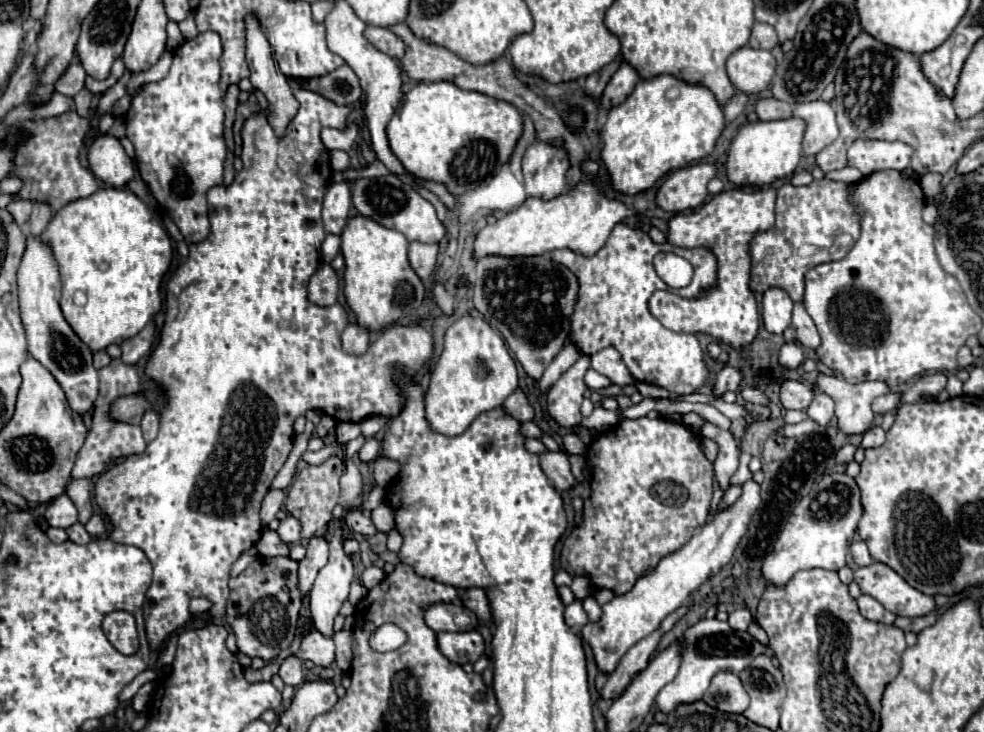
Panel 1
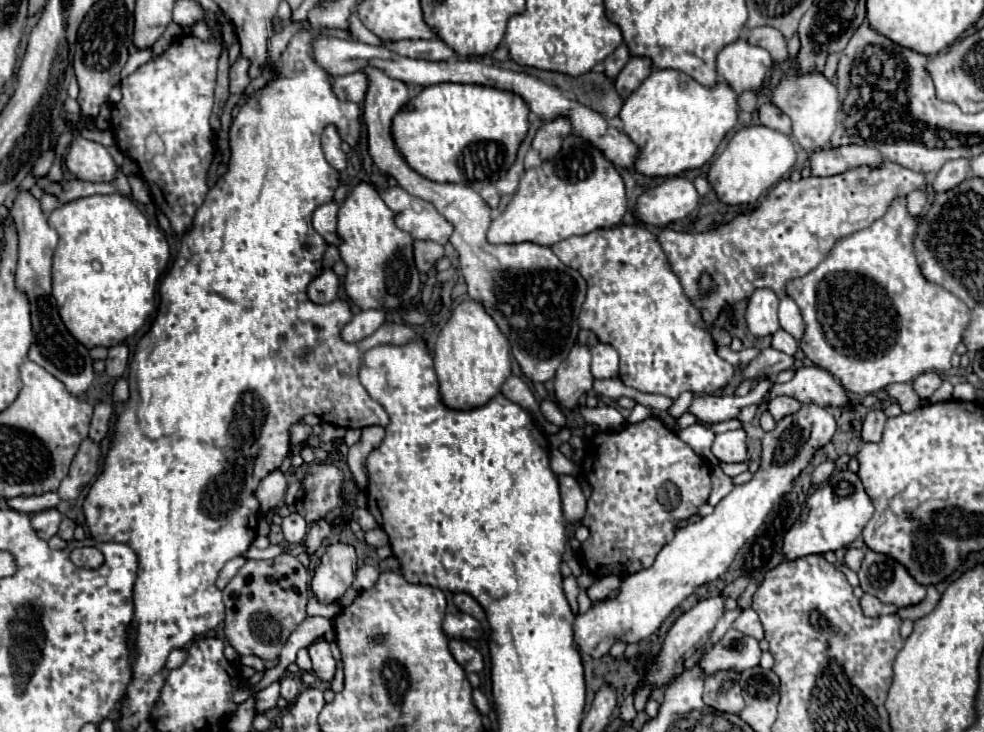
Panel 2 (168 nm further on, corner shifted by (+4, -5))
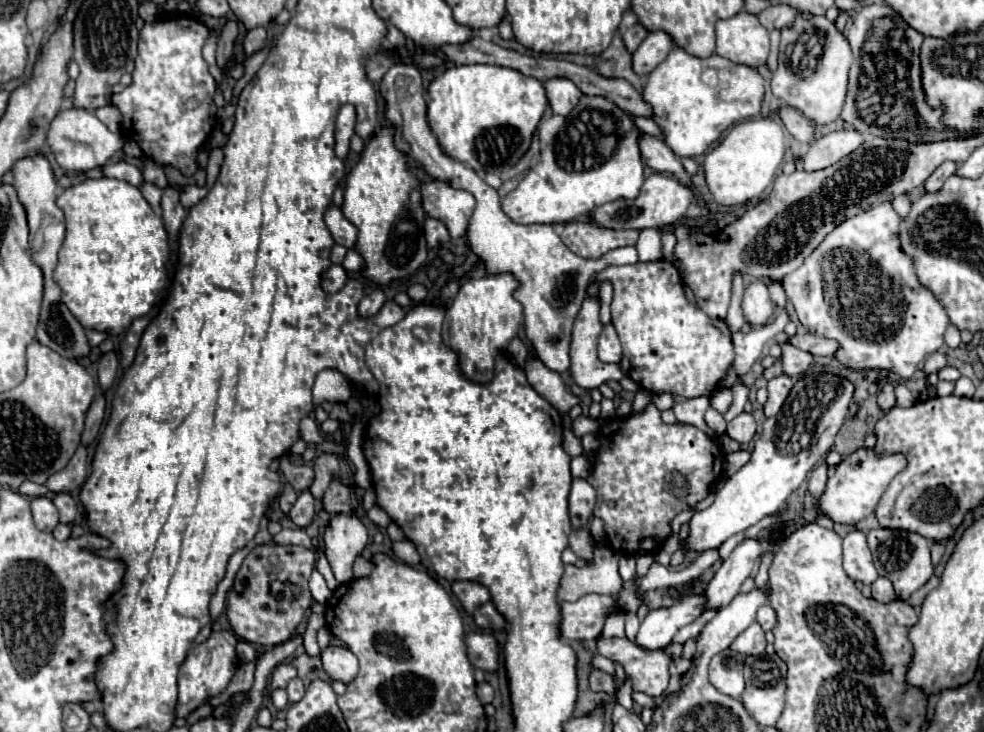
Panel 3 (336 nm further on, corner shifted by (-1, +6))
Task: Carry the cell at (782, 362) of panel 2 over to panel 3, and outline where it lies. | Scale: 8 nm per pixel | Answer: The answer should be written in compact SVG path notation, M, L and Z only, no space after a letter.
M795 334L793 338L787 340L787 344L799 350L807 350L813 356L825 356L825 358L831 358L835 354L835 348L839 348L835 340L823 340L821 336L815 336L815 334L803 334L803 336Z

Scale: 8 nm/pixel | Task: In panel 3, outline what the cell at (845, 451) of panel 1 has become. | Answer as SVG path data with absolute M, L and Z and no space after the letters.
M819 464L813 472L811 472L811 478L809 478L809 492L813 494L813 498L817 498L823 488L825 488L825 482L827 482L827 464Z

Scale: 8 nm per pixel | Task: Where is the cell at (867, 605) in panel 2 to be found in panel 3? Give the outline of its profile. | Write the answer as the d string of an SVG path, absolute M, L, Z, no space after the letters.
M877 578L873 584L871 584L871 594L877 602L893 602L897 596L893 592L893 586L887 578Z

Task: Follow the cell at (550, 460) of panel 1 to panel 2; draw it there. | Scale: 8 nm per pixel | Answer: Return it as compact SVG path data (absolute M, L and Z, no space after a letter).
M562 475L560 479L560 495L562 495L562 511L568 523L580 523L586 513L586 497L578 485L578 481L570 475Z

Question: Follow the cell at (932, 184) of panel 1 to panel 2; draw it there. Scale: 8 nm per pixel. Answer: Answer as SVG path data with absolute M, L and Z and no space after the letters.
M916 189L916 191L912 191L912 193L906 197L908 213L910 213L914 219L920 219L924 205L926 205L926 193L924 193L924 189L920 189L920 191Z

